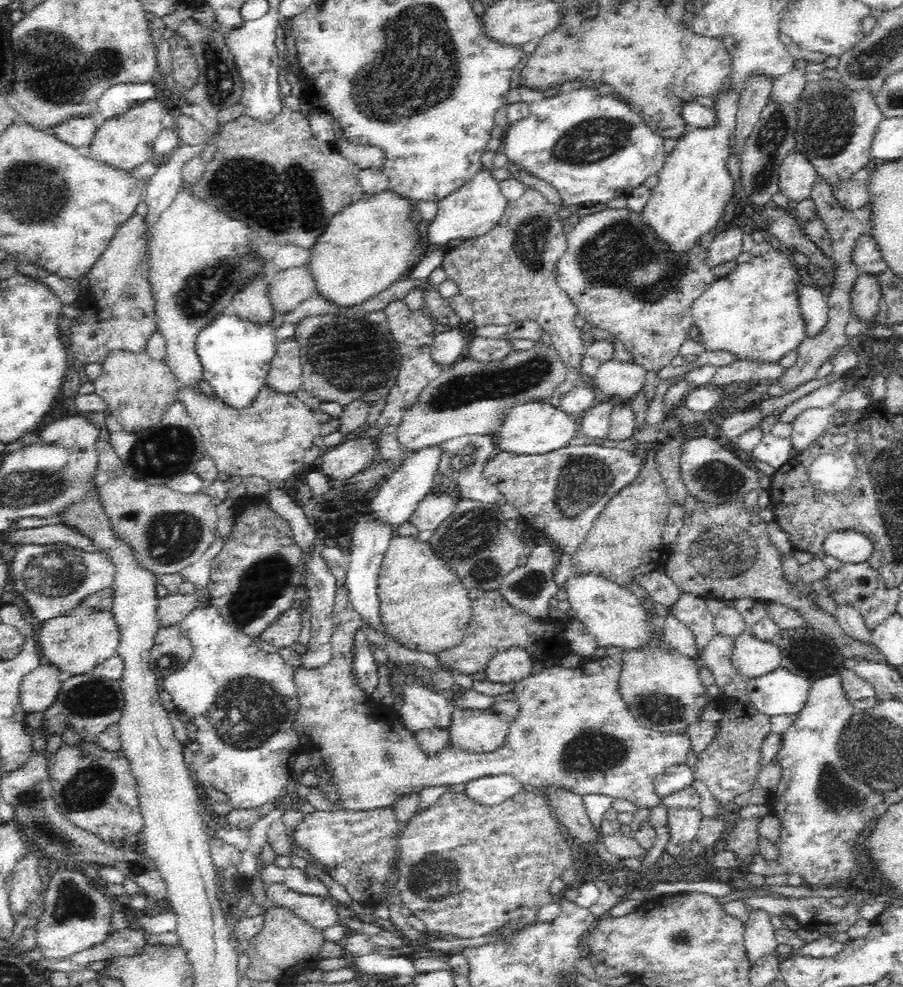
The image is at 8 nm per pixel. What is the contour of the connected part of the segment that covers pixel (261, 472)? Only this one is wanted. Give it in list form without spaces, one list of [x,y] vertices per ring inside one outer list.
[[[265,386],[252,404],[246,410],[232,410],[226,407],[218,397],[210,397],[200,391],[180,390],[178,402],[182,402],[188,409],[194,424],[202,432],[203,445],[208,457],[212,458],[217,470],[226,474],[248,477],[257,476],[266,478],[270,482],[286,480],[302,470],[305,462],[305,452],[312,446],[312,440],[320,435],[320,423],[314,416],[314,410],[307,407],[293,393],[278,394]]]

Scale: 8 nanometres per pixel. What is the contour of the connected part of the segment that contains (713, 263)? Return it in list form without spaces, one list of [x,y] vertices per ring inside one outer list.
[[[731,227],[716,234],[706,248],[705,265],[714,268],[738,258],[743,252],[744,233],[740,227]]]

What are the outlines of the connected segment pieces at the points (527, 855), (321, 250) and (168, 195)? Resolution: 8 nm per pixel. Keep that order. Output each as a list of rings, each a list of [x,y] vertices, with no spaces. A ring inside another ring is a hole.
[[[519,790],[514,797],[504,800],[504,802],[496,803],[492,806],[477,802],[468,796],[466,792],[454,793],[446,791],[440,796],[435,804],[424,812],[416,812],[416,814],[408,821],[408,824],[402,829],[399,838],[399,855],[397,859],[397,875],[395,889],[402,905],[412,910],[412,914],[423,920],[426,928],[431,931],[438,931],[440,934],[450,933],[460,939],[478,938],[480,936],[504,935],[508,931],[510,924],[516,926],[516,931],[526,928],[526,926],[534,926],[538,923],[538,912],[542,906],[550,904],[554,899],[550,894],[550,884],[554,879],[559,878],[564,871],[571,865],[577,866],[579,869],[579,883],[584,882],[581,878],[584,866],[583,860],[577,850],[568,846],[567,841],[563,838],[559,823],[555,820],[554,814],[549,806],[546,796],[536,790]]]
[[[366,168],[358,174],[359,185],[362,187],[364,198],[346,206],[342,212],[336,213],[324,232],[312,243],[307,262],[309,276],[313,278],[313,290],[316,295],[334,306],[352,308],[358,306],[372,296],[380,294],[394,282],[403,279],[415,264],[422,258],[419,251],[419,235],[417,226],[410,219],[410,210],[414,203],[408,199],[389,191],[389,178],[382,169]]]
[[[176,146],[173,152],[163,159],[162,165],[157,167],[157,172],[147,180],[146,221],[150,223],[150,231],[155,220],[171,205],[175,194],[183,186],[182,168],[200,154],[204,154],[200,147]]]

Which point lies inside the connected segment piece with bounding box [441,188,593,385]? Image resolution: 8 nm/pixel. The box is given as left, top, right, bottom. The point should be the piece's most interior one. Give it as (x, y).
(508, 274)

